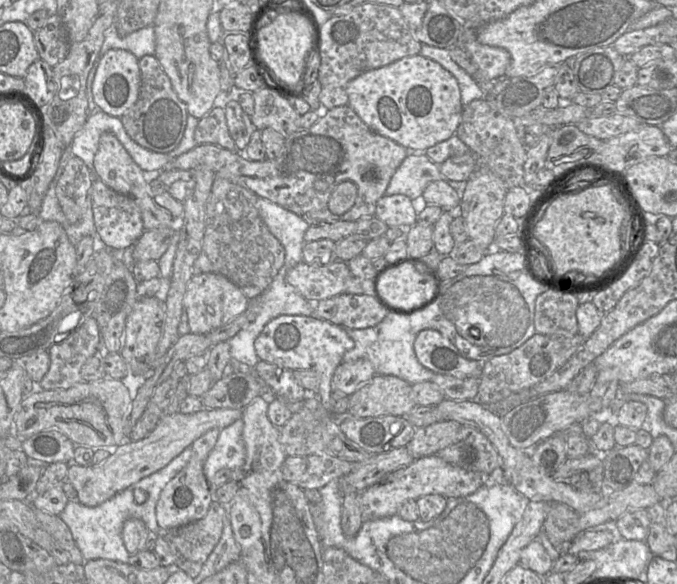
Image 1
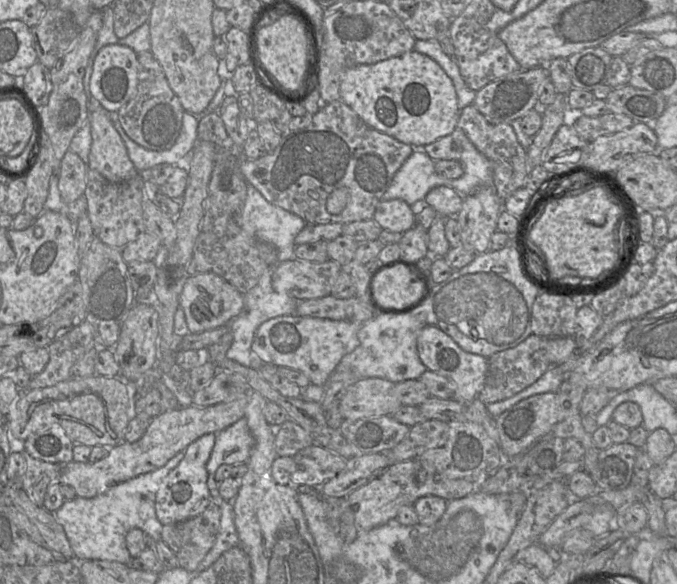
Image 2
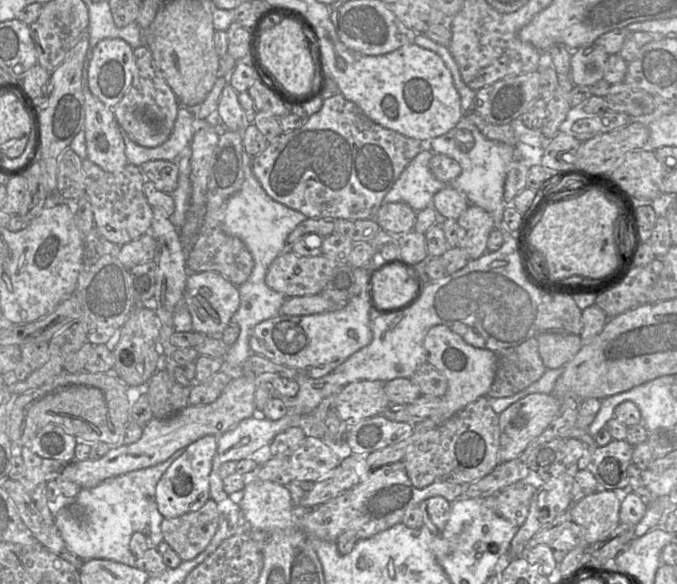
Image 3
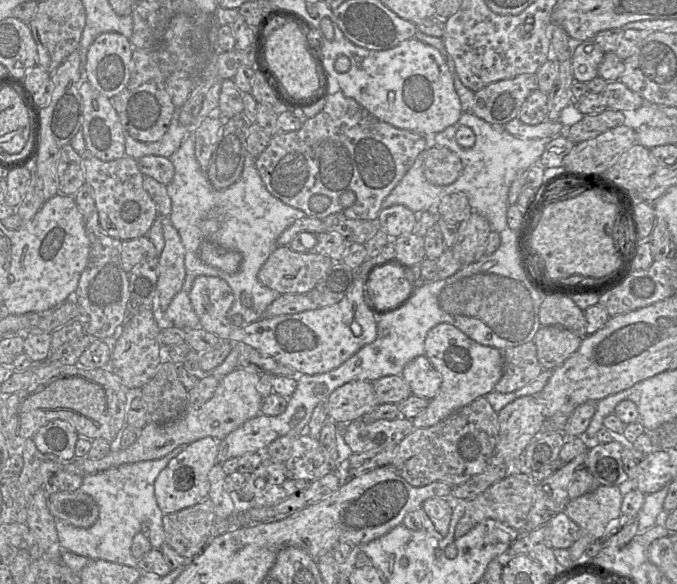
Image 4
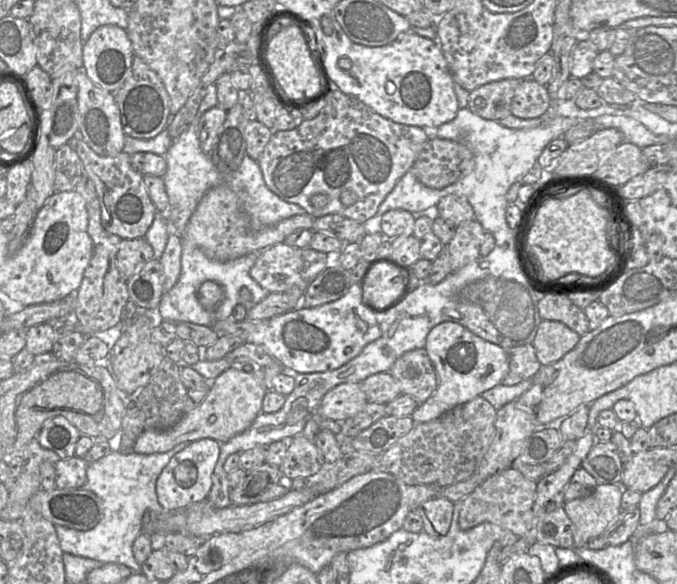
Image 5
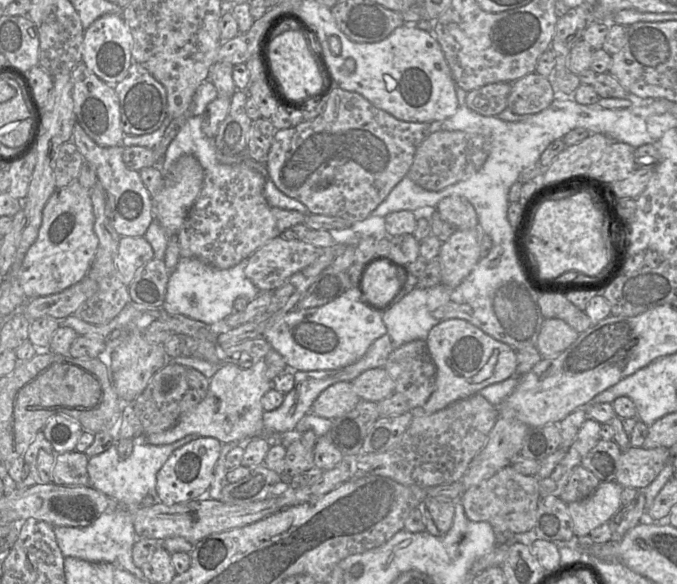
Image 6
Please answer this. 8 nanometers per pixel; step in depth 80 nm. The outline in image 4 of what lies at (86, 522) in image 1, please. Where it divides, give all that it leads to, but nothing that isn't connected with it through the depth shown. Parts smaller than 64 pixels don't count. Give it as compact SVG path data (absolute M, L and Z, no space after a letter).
M187 445L176 447L166 456L135 463L122 464L107 470L85 475L79 488L91 496L98 507L98 518L89 528L79 528L55 519L55 529L62 550L73 552L89 560L106 560L138 568L131 554L133 537L142 532L152 548L160 549L164 542L163 513L158 507L154 482L169 461L181 453Z

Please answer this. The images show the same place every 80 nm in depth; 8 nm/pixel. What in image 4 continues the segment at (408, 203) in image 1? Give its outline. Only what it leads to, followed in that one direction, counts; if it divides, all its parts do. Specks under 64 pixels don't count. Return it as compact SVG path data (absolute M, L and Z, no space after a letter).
M393 205L381 209L378 213L378 223L391 239L396 239L401 235L414 233L418 214L404 205Z

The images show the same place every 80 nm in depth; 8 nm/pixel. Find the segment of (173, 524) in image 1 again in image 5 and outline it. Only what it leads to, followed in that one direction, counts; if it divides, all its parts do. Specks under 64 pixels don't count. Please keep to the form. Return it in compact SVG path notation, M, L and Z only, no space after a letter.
M200 439L189 443L170 459L156 481L158 503L164 511L180 510L207 499L212 486L212 473L219 457L219 448L220 443L214 439Z

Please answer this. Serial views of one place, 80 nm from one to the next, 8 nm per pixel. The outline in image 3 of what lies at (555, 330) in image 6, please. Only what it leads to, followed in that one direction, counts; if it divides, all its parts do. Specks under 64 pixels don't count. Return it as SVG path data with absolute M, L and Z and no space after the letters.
M539 332L538 350L546 369L557 369L569 363L583 346L580 335L567 332Z

